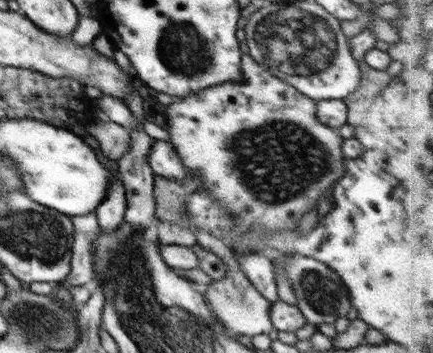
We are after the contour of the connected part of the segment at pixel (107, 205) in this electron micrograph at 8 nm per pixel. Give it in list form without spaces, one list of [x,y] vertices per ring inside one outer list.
[[[108,170],[110,170],[110,181],[108,181],[106,199],[95,210],[101,233],[110,233],[124,222],[127,208],[126,191],[122,179],[116,170]]]

